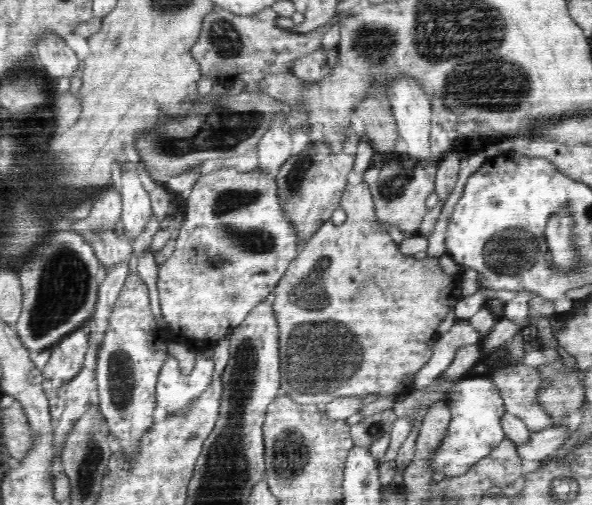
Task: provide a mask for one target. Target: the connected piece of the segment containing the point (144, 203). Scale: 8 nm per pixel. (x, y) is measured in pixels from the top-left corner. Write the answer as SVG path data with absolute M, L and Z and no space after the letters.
M127 169L121 177L113 177L115 191L122 199L122 212L118 229L129 243L135 241L153 216L152 203L137 169Z

